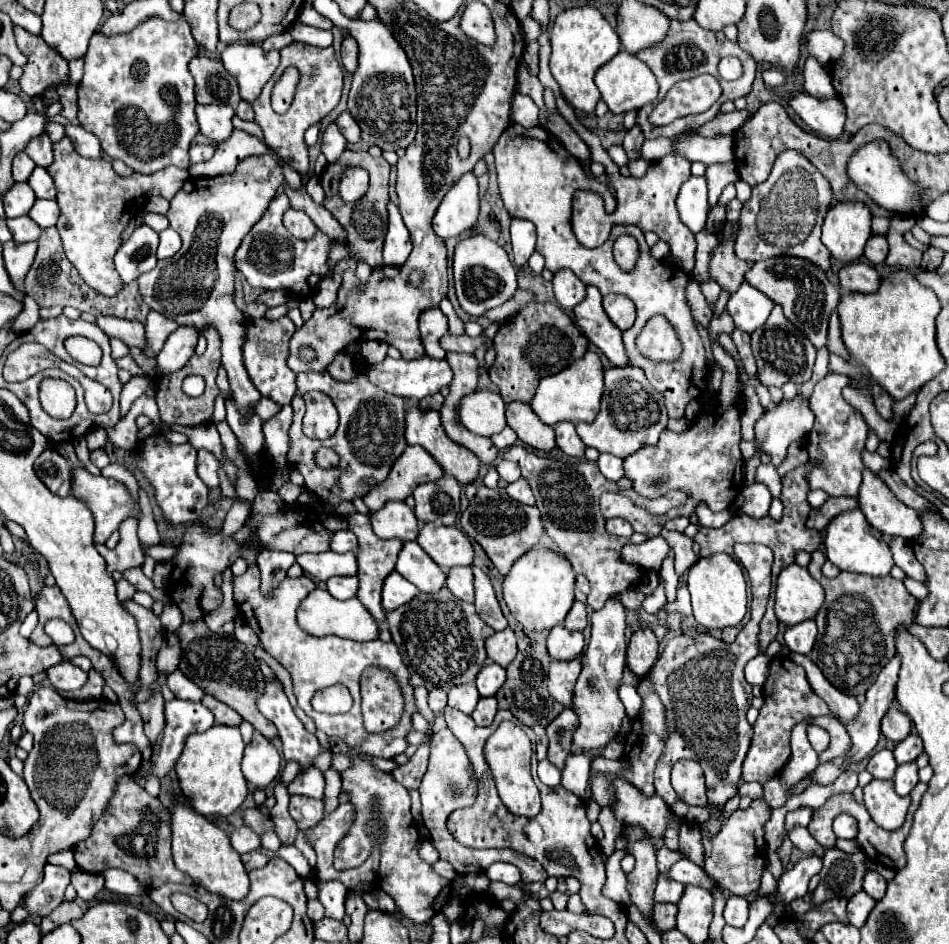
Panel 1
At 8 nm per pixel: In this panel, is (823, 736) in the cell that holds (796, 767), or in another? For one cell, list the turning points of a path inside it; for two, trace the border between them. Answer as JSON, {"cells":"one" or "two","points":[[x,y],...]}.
{"cells":"two","points":[[812,724],[807,729],[807,735],[811,747],[813,747],[813,749],[818,754]]}

